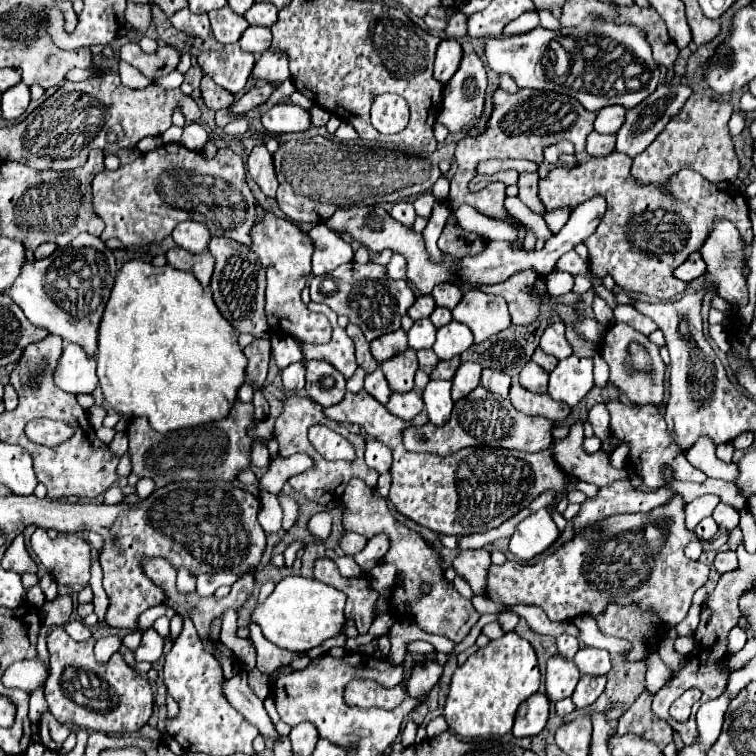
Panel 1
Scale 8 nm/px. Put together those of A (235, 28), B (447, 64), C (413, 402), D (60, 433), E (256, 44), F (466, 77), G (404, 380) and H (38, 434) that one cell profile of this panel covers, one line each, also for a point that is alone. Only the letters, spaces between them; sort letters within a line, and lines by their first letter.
A
B
C
D H
E
F
G

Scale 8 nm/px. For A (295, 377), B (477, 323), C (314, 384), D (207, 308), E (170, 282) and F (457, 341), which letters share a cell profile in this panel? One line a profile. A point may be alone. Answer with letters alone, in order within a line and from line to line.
A
B
C
D E
F

